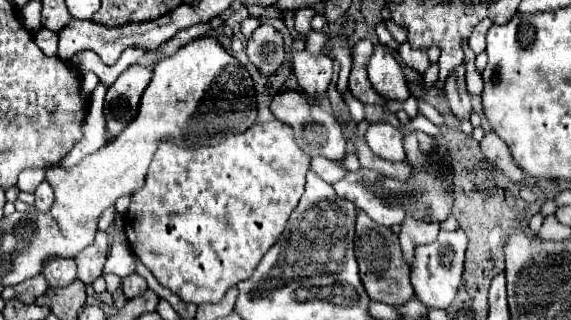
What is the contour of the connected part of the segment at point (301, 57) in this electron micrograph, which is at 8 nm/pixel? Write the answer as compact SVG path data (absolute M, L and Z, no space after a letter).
M300 51L294 55L294 75L308 99L324 99L332 79L332 59L326 55L314 57L308 51Z

